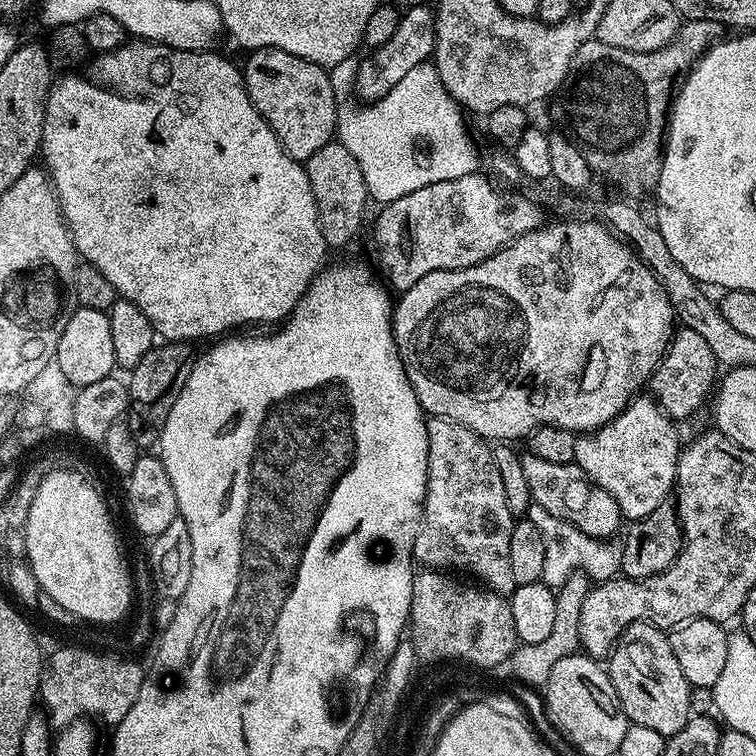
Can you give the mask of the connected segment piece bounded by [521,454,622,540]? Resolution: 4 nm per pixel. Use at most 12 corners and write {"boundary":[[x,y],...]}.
{"boundary":[[521,455],[532,503],[582,534],[621,531],[618,502],[575,462]]}

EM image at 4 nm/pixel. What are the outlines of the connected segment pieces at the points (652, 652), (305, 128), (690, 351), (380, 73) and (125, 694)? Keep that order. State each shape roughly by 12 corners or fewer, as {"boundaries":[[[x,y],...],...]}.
{"boundaries":[[[624,629],[606,667],[631,723],[665,738],[693,687],[665,629]],[[277,48],[242,64],[248,97],[286,154],[333,143],[328,72]],[[673,331],[650,395],[681,422],[713,395],[718,365],[696,331]],[[436,13],[401,15],[394,38],[356,67],[354,92],[381,100],[433,59]],[[60,648],[39,703],[53,729],[115,726],[146,675],[135,659]]]}

